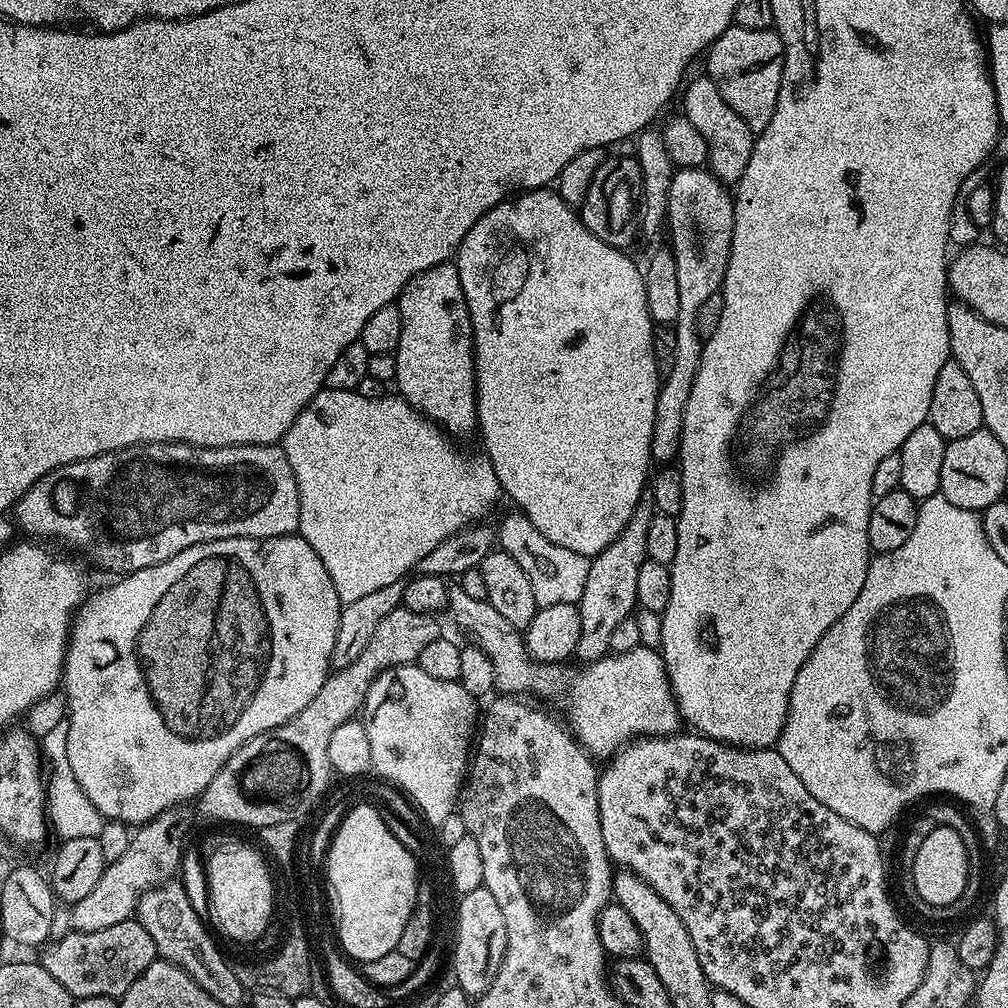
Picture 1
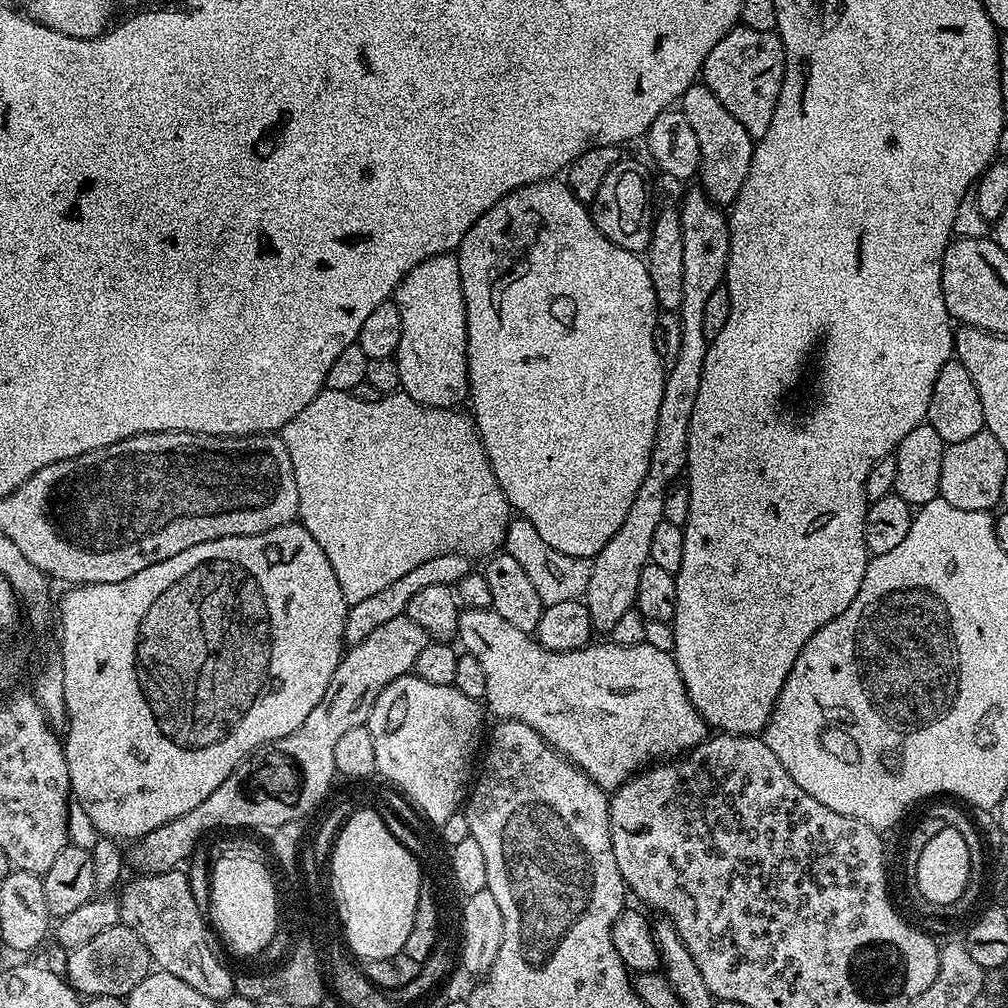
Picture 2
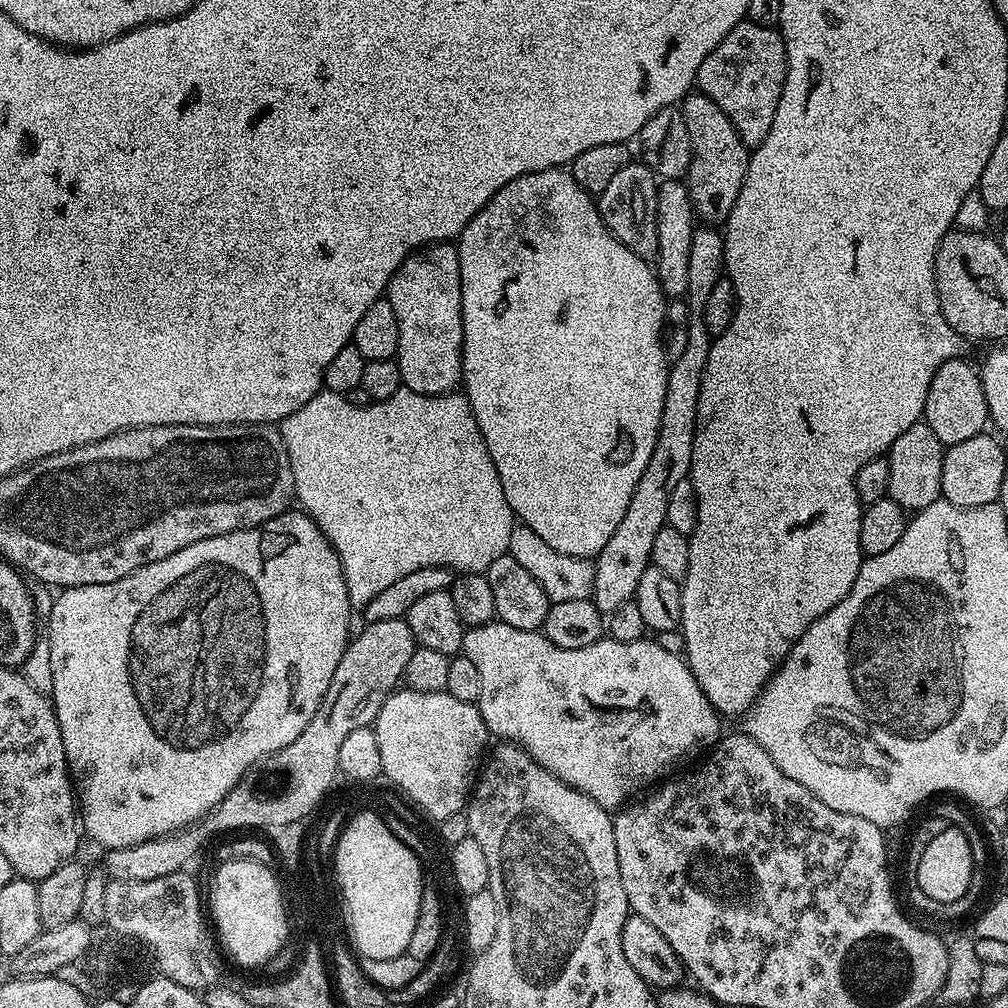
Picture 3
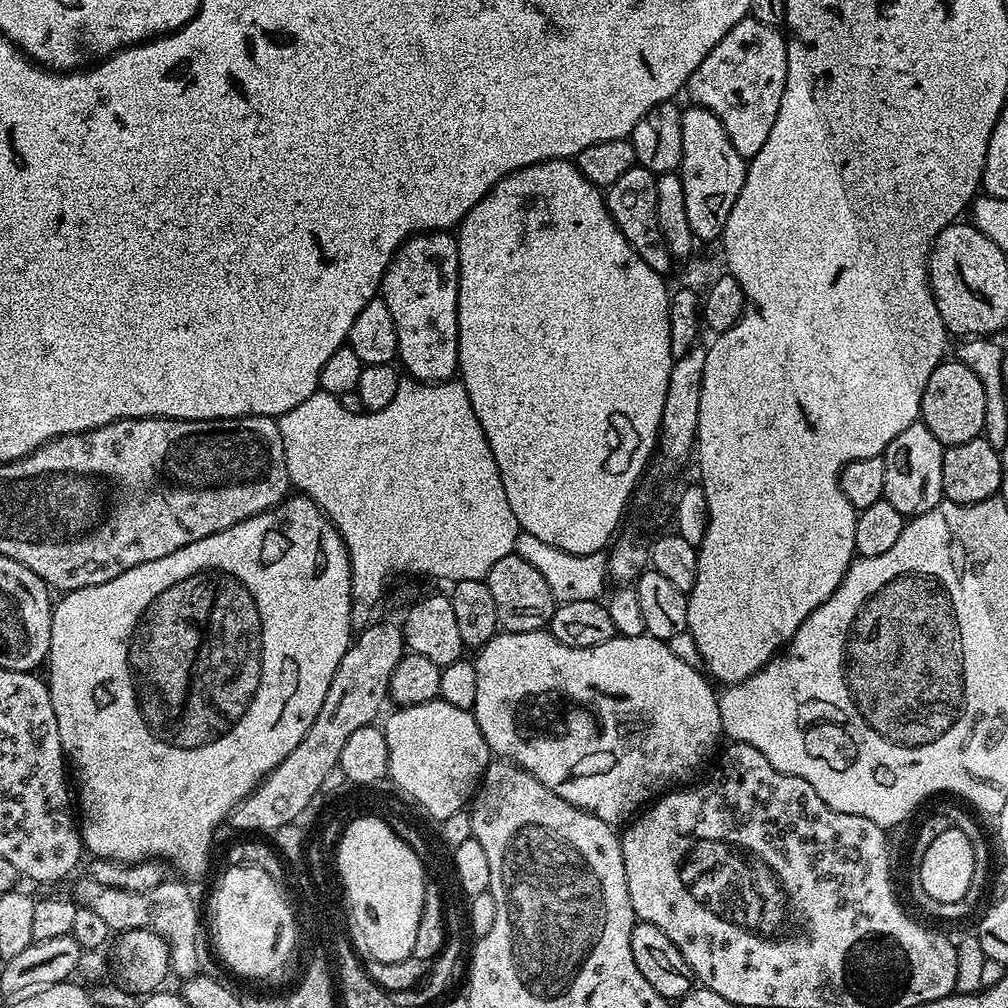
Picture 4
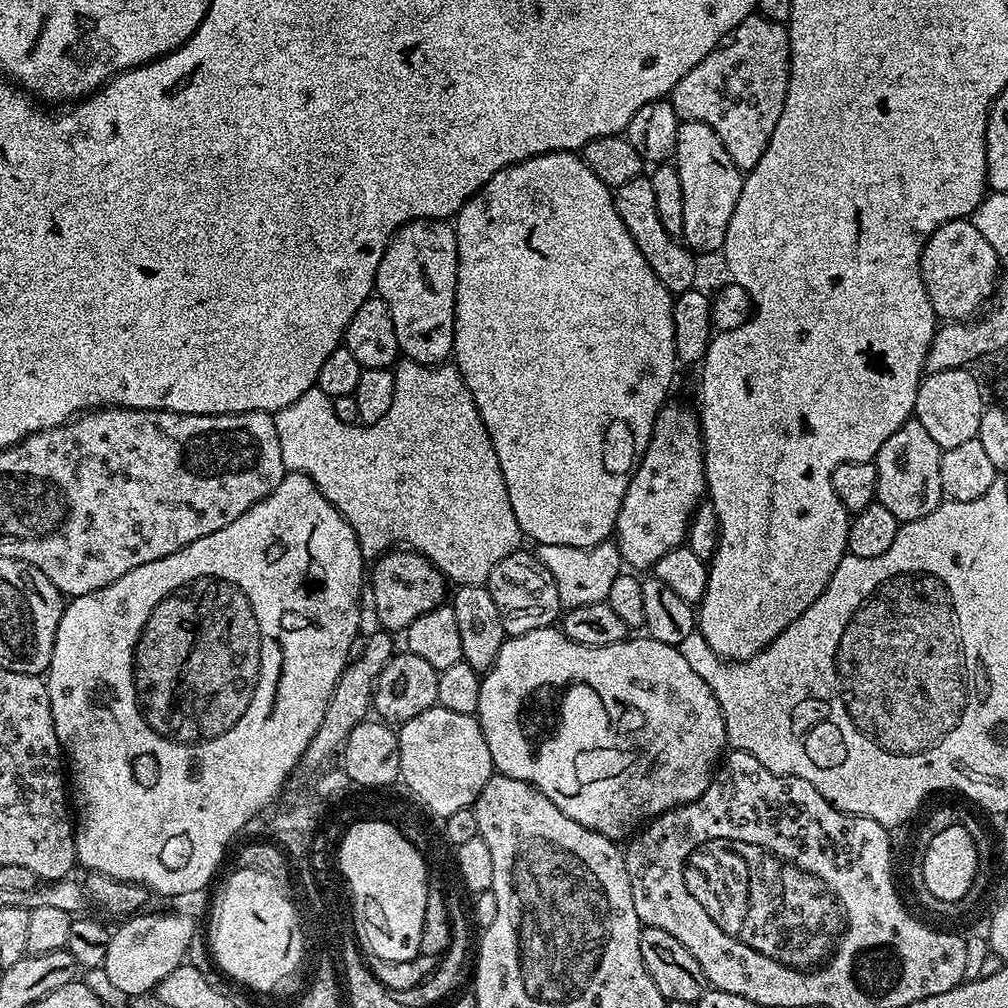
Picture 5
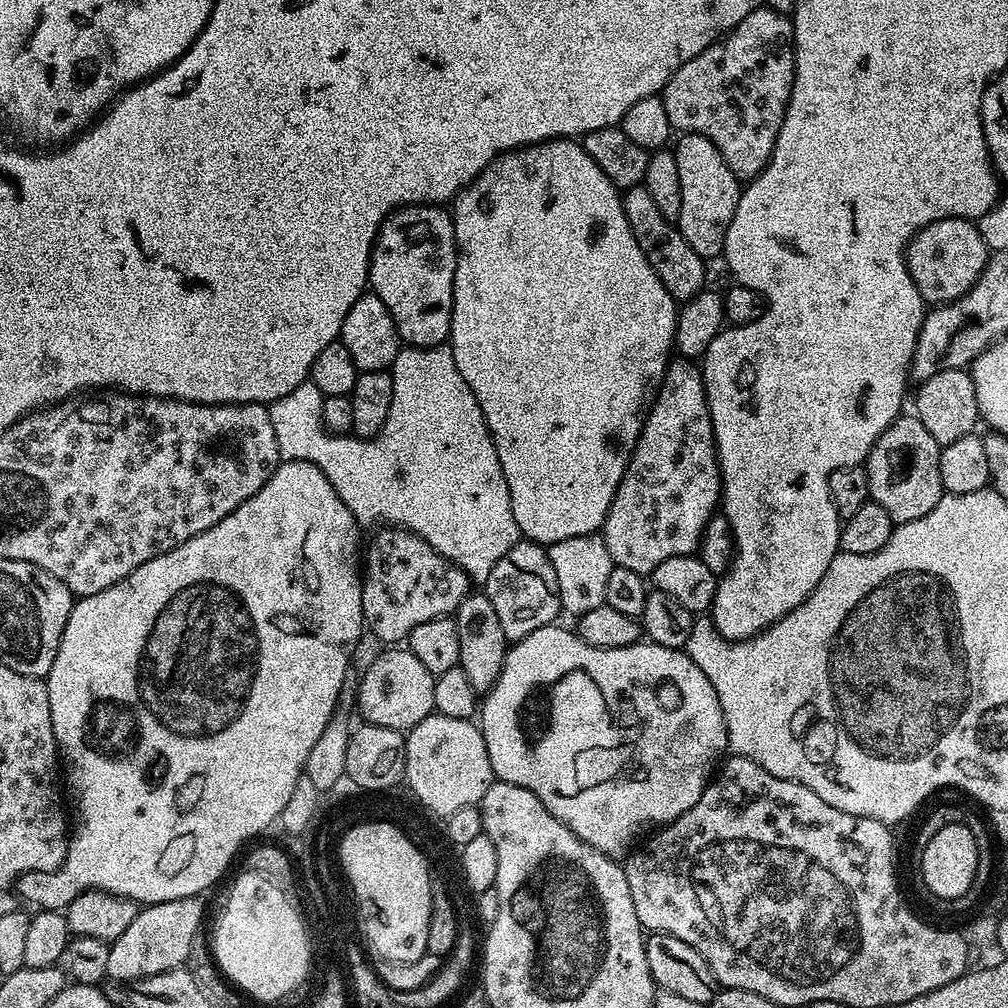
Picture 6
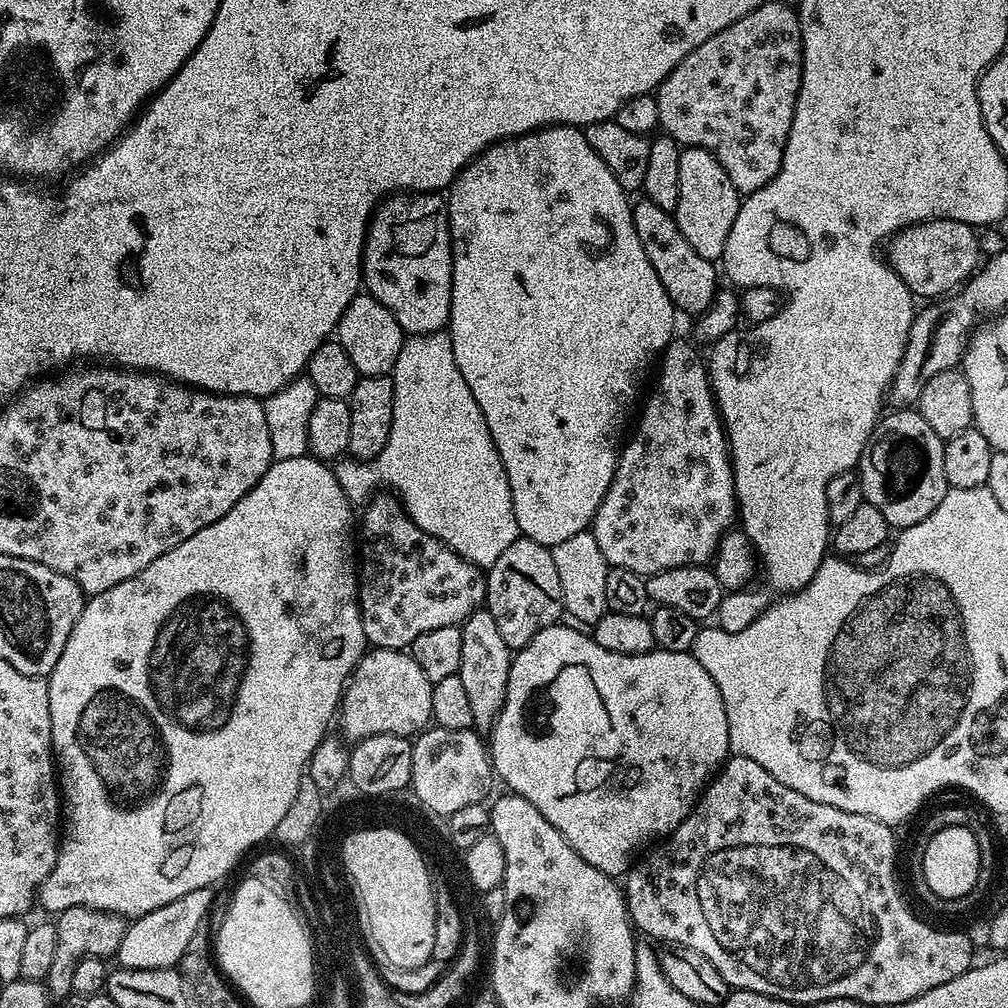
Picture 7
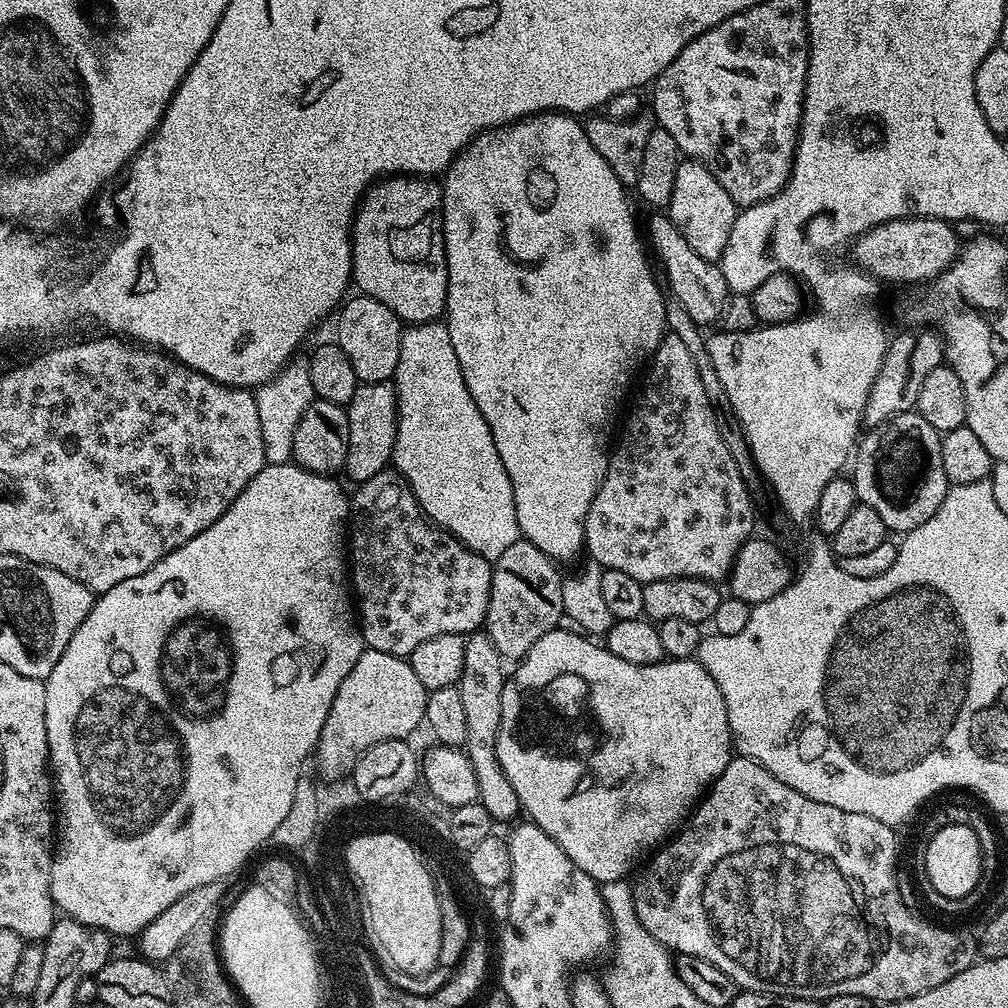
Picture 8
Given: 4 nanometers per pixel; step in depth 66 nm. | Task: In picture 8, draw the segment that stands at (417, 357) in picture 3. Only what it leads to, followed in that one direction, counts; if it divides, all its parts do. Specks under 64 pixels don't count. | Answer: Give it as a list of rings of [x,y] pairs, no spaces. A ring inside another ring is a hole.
[[[393,174],[376,181],[352,217],[352,279],[363,295],[382,302],[405,325],[427,324],[445,311],[448,267],[444,261],[444,193],[435,179]]]

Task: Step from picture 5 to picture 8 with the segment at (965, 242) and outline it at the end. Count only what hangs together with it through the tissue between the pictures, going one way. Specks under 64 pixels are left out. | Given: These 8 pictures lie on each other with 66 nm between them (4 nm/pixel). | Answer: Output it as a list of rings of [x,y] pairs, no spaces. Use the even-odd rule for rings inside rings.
[[[909,216],[903,220],[887,220],[885,224],[871,228],[863,236],[857,236],[851,245],[851,259],[855,267],[863,268],[870,276],[875,276],[877,281],[888,284],[920,284],[927,285],[937,280],[960,255],[962,240],[956,237],[956,232],[947,220],[930,218],[929,216]]]

